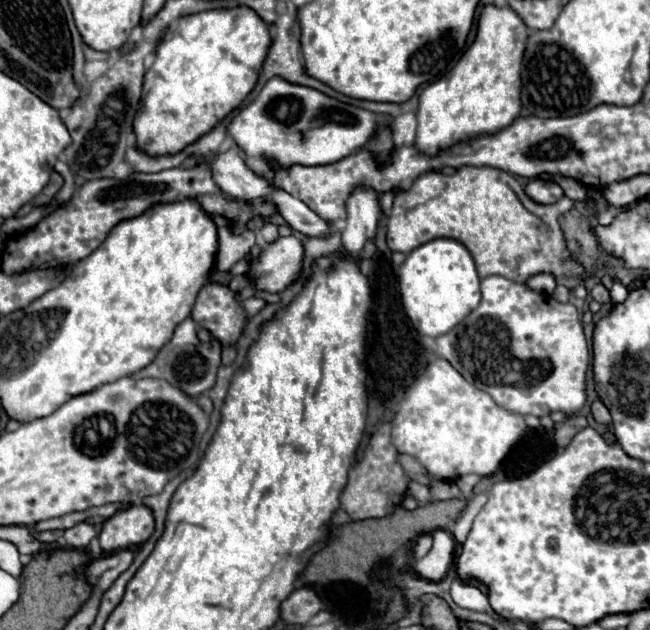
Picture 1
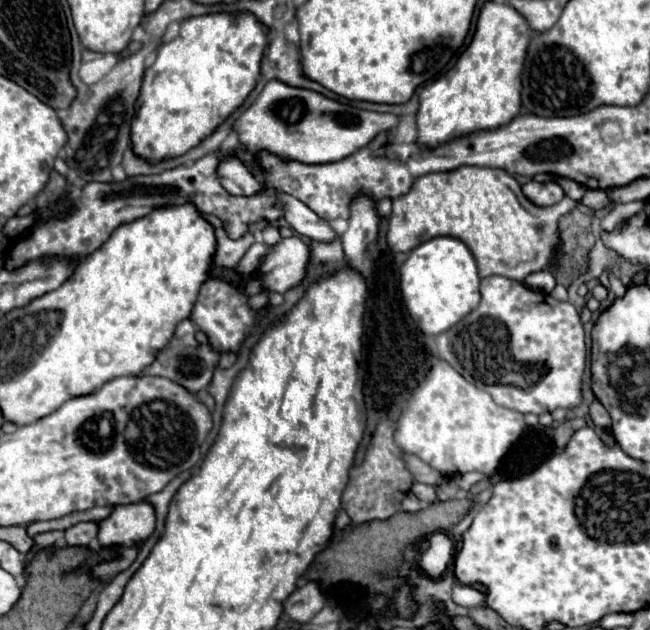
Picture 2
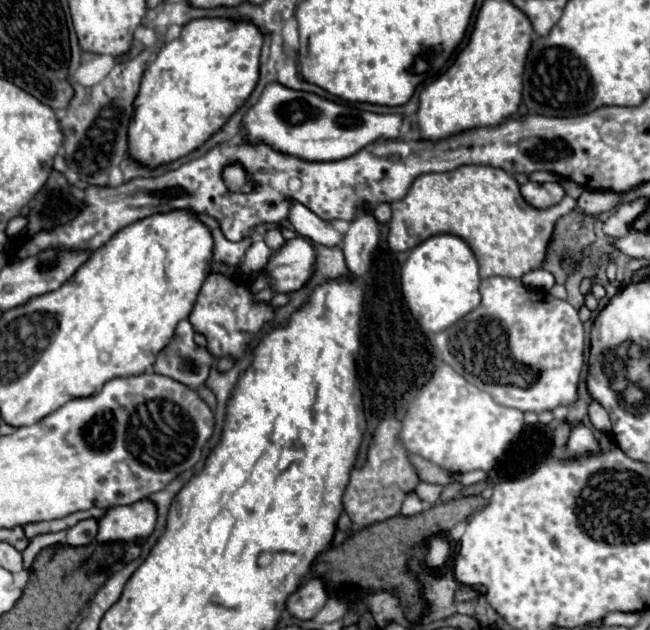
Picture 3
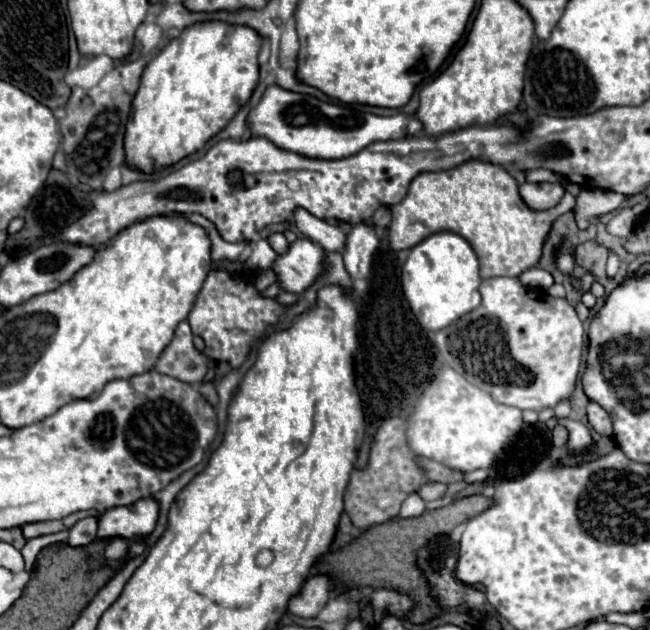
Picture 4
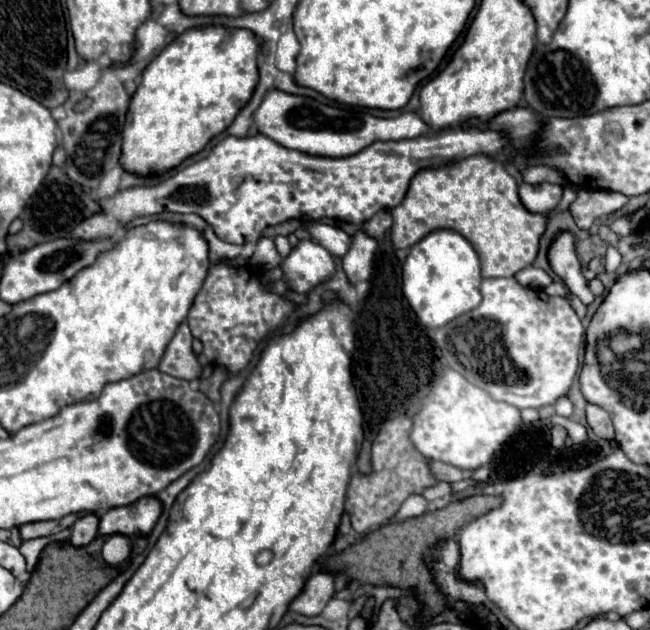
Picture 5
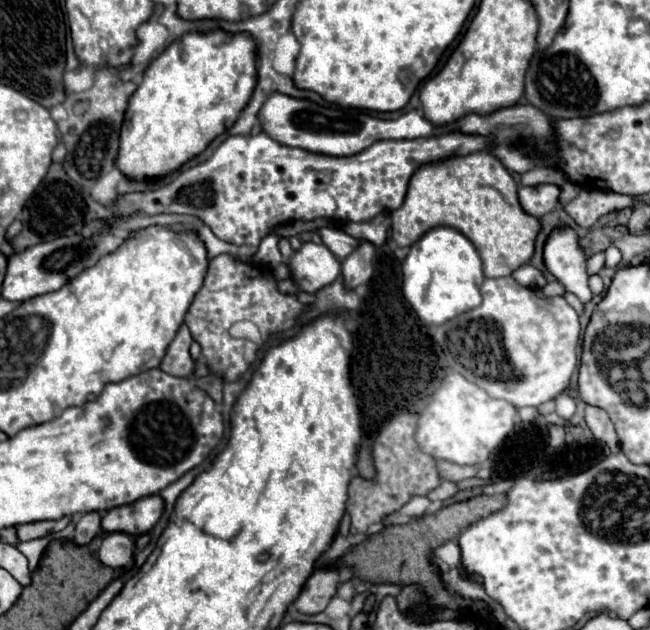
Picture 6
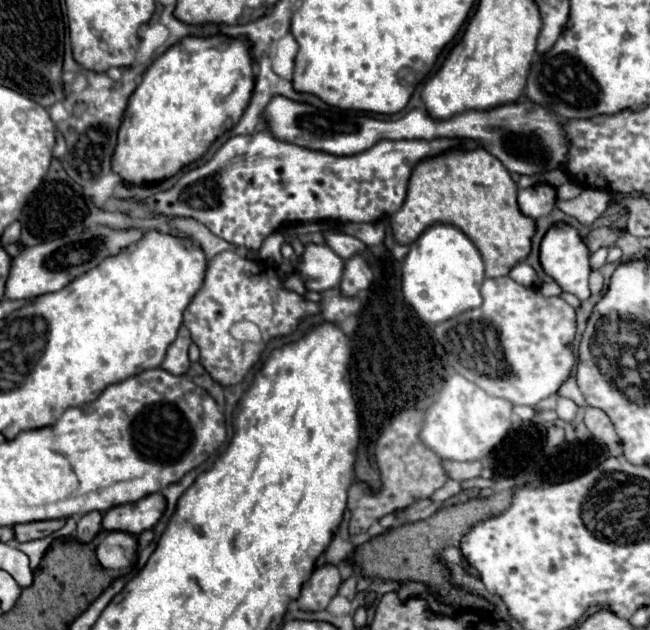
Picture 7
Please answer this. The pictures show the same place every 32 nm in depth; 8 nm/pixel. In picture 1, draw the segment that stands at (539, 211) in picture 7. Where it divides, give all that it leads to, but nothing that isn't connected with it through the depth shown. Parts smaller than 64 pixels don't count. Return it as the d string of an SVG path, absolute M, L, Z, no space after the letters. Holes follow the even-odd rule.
M532 180L526 184L524 190L538 204L554 204L564 196L562 188L550 180Z

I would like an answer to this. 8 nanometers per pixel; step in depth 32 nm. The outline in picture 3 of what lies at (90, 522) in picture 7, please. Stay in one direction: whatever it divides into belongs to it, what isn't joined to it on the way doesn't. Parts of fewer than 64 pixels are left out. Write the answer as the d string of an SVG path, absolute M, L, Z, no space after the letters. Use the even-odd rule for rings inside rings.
M94 518L80 520L76 526L66 530L68 544L70 546L86 546L96 538L96 532L98 532L98 522Z

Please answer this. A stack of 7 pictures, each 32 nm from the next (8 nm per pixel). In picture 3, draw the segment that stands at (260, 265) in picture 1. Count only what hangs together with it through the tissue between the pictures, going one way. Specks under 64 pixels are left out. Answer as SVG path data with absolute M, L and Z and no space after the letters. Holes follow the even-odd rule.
M306 238L286 240L286 244L274 252L266 272L272 278L272 286L278 292L296 292L308 284L318 260L316 246Z

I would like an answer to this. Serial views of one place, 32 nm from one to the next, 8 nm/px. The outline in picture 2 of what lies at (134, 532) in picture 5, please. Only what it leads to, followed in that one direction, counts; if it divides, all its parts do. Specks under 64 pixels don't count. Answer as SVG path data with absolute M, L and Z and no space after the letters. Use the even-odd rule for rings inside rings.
M146 500L128 506L114 506L110 516L100 522L98 542L102 546L134 546L154 532L154 524L156 512Z

